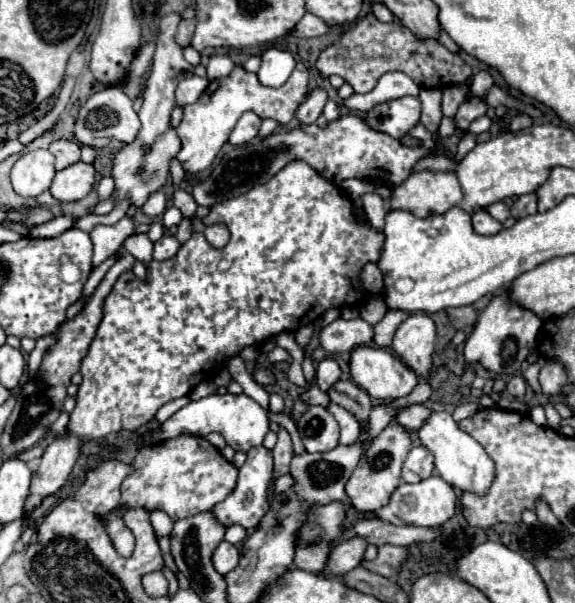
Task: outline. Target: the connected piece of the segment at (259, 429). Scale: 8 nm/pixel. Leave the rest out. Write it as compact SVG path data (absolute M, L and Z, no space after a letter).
M214 393L214 395L204 397L204 399L190 401L186 407L182 407L178 413L174 413L166 423L162 423L160 429L154 431L152 441L158 443L158 441L166 441L166 439L186 435L186 433L196 435L196 437L204 437L204 435L208 435L212 431L220 433L226 439L226 443L230 447L234 447L236 451L248 451L250 447L262 445L262 439L268 433L266 409L262 409L246 393L240 393L240 395Z

